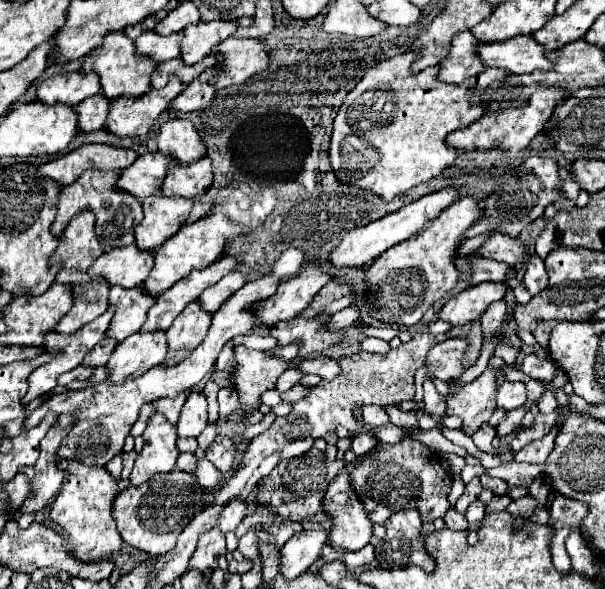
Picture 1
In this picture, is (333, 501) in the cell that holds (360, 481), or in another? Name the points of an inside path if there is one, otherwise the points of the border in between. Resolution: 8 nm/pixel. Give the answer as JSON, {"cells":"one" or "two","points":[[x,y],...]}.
{"cells":"two","points":[[353,465],[349,471],[348,480],[350,480],[351,487],[355,491],[356,498],[360,498],[363,504],[363,511],[368,513],[371,523]]}

